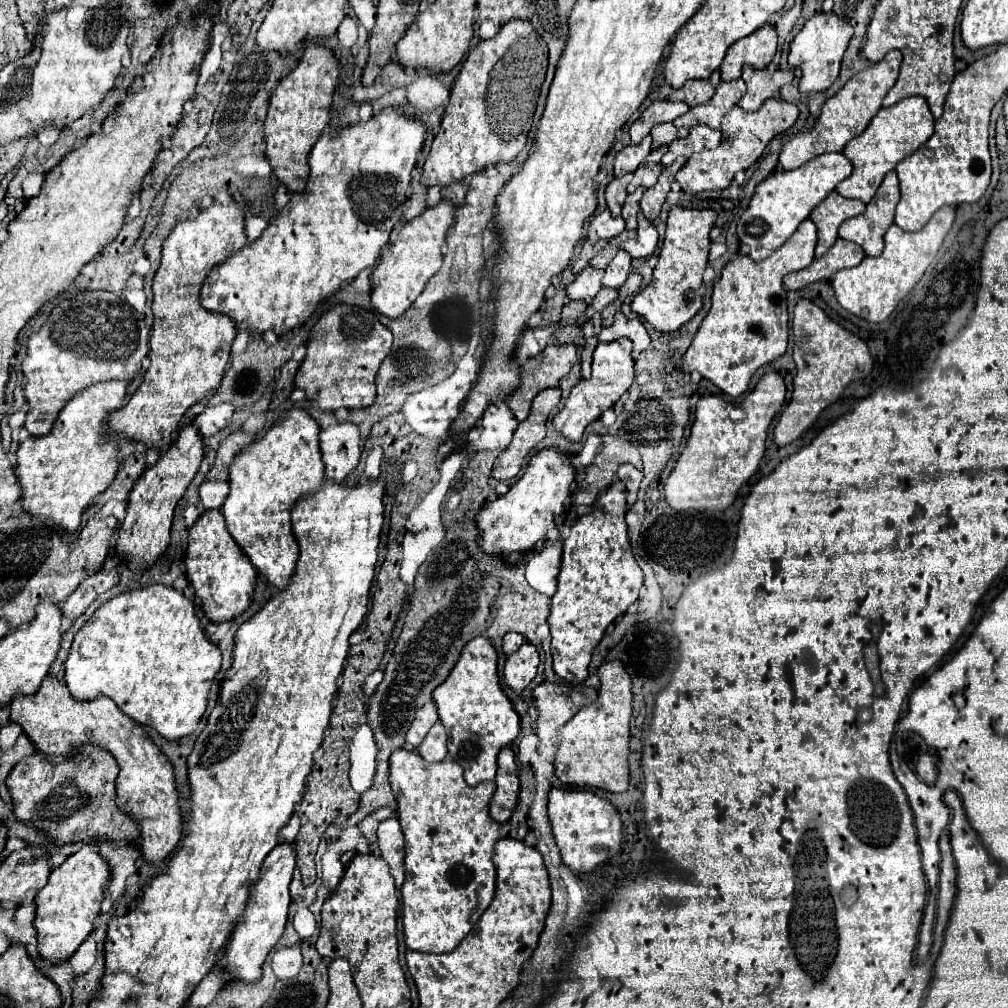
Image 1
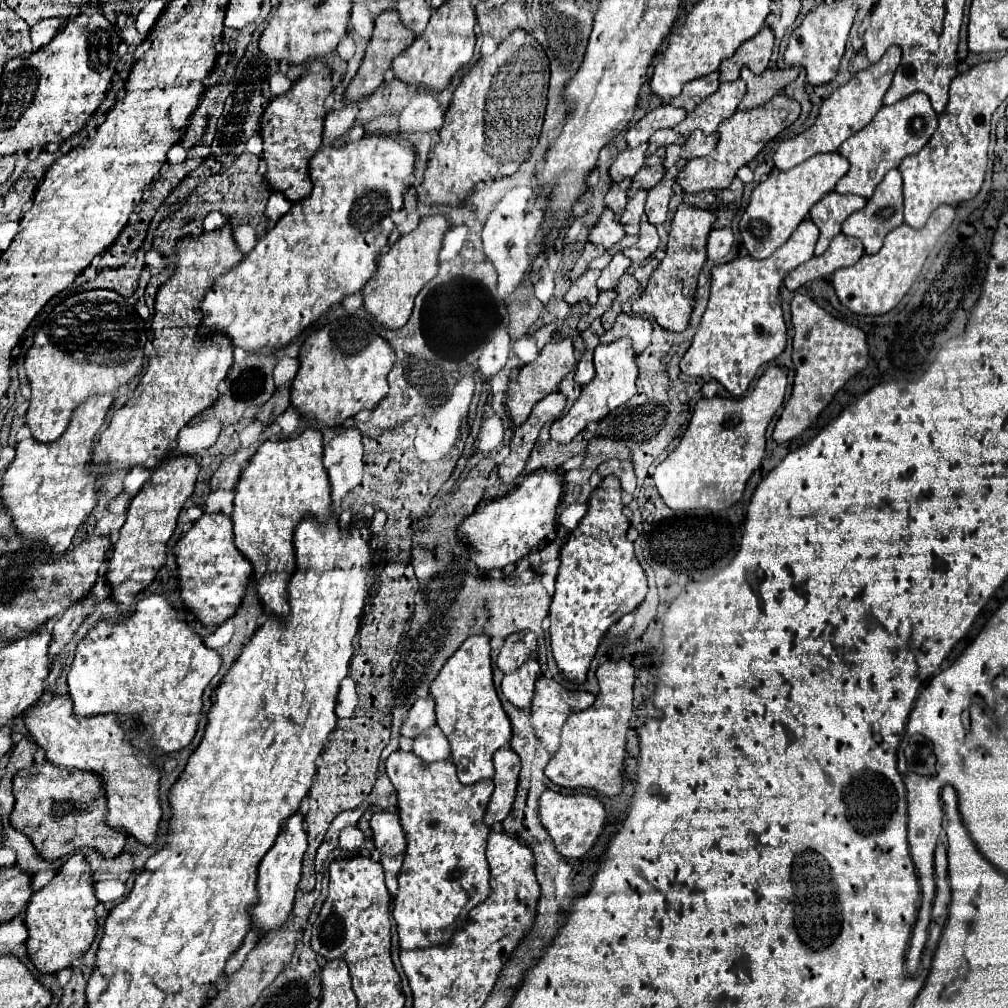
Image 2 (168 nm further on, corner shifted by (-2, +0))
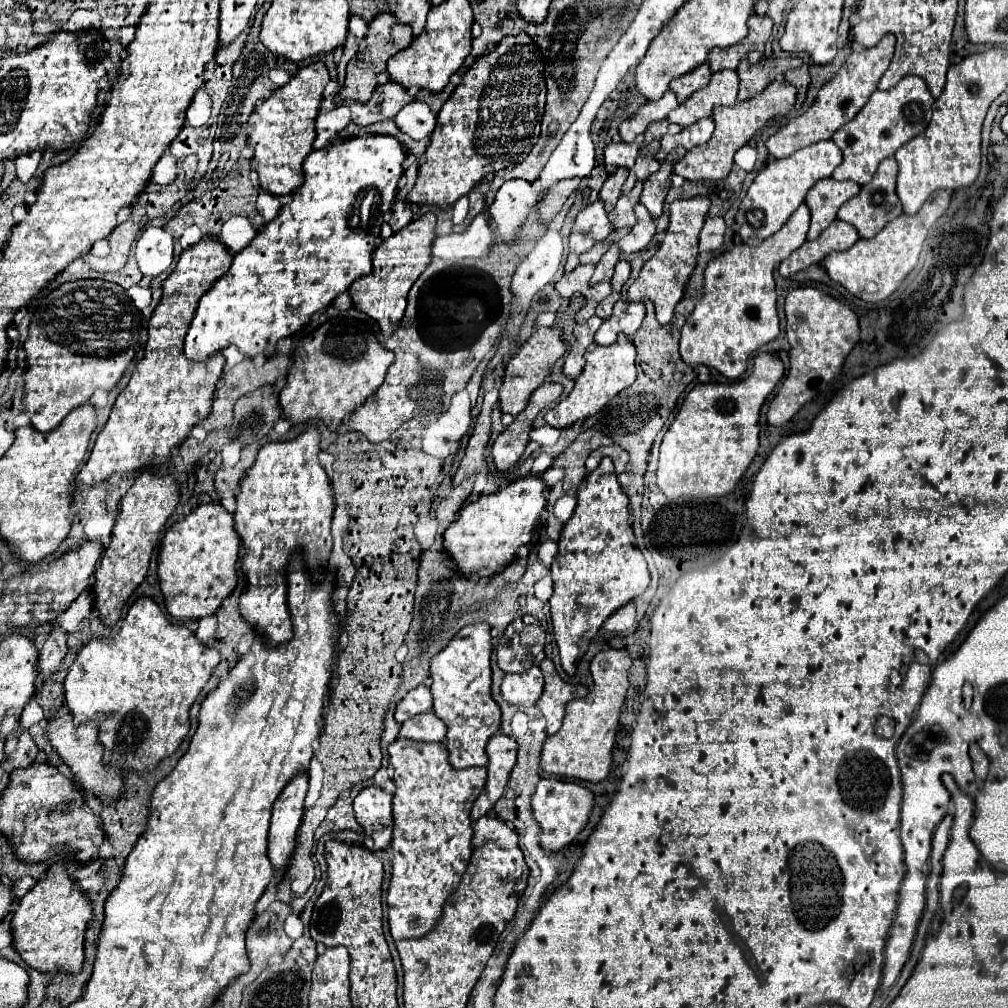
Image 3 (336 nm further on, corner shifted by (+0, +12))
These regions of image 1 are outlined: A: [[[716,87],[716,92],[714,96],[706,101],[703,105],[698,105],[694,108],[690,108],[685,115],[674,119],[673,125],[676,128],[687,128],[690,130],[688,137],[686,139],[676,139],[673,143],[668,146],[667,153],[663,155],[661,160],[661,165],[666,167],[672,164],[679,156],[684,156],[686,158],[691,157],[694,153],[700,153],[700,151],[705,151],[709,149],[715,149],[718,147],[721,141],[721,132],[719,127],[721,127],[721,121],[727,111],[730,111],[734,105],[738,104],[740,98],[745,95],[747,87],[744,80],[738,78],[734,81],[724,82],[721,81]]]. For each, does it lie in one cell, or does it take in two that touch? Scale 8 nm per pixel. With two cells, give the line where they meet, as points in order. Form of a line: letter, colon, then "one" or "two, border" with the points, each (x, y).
A: two, border (689, 129), (695, 124), (706, 124), (718, 130)

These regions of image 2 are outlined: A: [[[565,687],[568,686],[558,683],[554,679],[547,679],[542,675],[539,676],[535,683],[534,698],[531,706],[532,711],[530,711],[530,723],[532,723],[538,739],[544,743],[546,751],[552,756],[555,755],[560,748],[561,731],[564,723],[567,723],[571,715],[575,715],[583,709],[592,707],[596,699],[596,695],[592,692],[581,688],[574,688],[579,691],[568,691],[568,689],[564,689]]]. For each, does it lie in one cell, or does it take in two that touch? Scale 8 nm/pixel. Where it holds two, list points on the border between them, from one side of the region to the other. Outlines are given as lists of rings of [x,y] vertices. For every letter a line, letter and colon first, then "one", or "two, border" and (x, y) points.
A: one

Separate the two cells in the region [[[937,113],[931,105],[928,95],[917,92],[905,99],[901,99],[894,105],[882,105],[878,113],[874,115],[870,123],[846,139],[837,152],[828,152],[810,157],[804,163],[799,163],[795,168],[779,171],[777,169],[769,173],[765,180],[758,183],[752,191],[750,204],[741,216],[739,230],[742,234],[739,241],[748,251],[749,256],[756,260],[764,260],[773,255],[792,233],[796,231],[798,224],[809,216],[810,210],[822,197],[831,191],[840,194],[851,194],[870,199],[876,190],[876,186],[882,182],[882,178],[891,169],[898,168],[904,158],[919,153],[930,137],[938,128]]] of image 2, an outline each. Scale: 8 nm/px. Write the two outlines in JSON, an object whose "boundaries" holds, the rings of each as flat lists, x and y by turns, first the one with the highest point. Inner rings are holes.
{"boundaries":[[[921,92,912,93,894,105,883,104,864,129,854,133,837,149,837,153,849,161,850,169,836,183,836,193,870,199,888,171,898,168,904,158,919,153,929,143,938,128,938,119,930,98]],[[828,152,810,157,795,168,769,173,765,180,758,183,752,191,750,204,741,216,739,230,742,234,739,241,756,260,764,260,773,255,792,233,798,224,809,216,810,210,822,197,835,191,836,183,850,169,850,163,837,152]]]}

